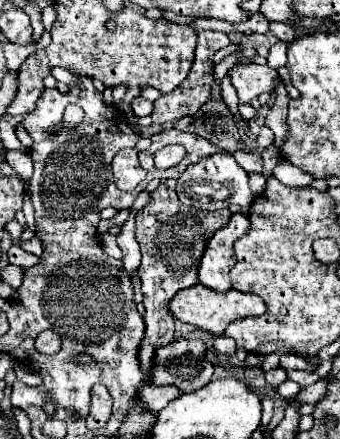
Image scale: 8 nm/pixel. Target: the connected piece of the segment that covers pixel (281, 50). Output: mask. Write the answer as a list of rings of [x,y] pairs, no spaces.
[[[277,42],[275,46],[269,48],[269,56],[267,56],[267,64],[273,70],[279,70],[287,64],[287,44],[285,42]]]

